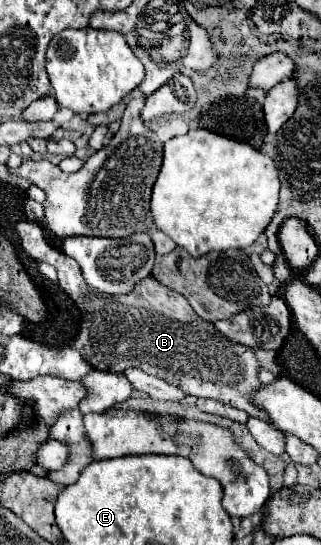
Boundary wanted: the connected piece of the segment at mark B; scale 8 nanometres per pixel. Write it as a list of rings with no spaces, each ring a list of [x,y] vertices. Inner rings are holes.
[[[20,221],[16,231],[20,235],[22,249],[32,259],[46,261],[58,271],[60,287],[80,309],[80,333],[70,345],[78,349],[94,369],[122,373],[134,365],[144,373],[178,385],[188,395],[214,399],[224,405],[244,409],[250,417],[270,421],[264,411],[250,403],[250,393],[260,385],[254,349],[230,343],[230,339],[218,333],[212,323],[202,321],[180,293],[164,287],[154,277],[140,281],[134,291],[126,295],[98,293],[84,283],[80,267],[74,259],[48,245],[40,223]]]

